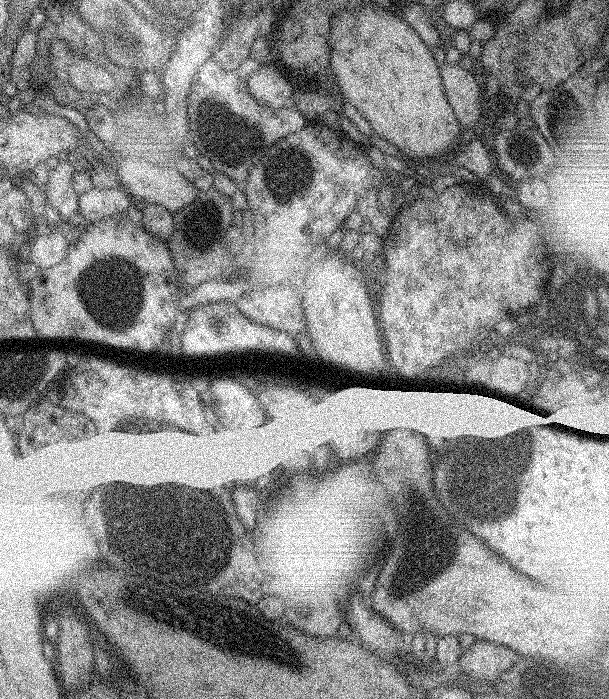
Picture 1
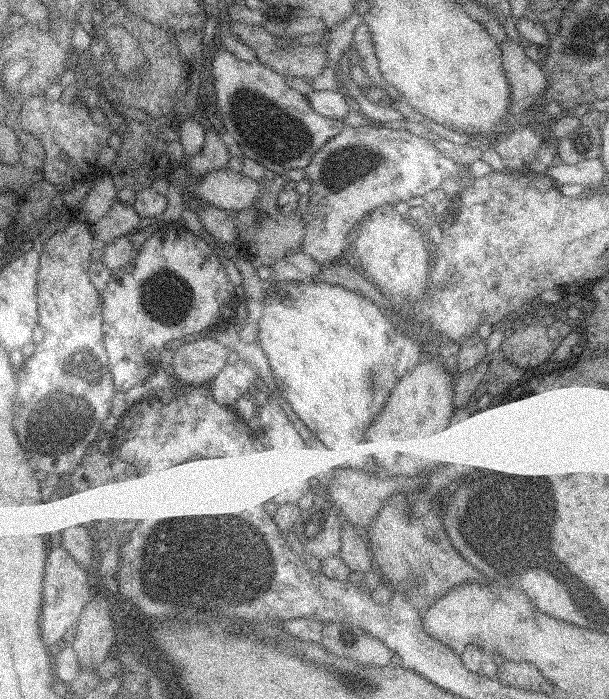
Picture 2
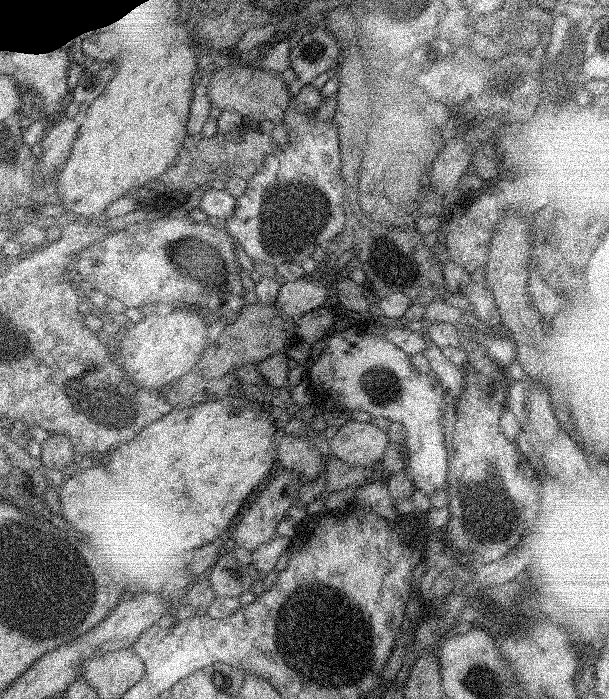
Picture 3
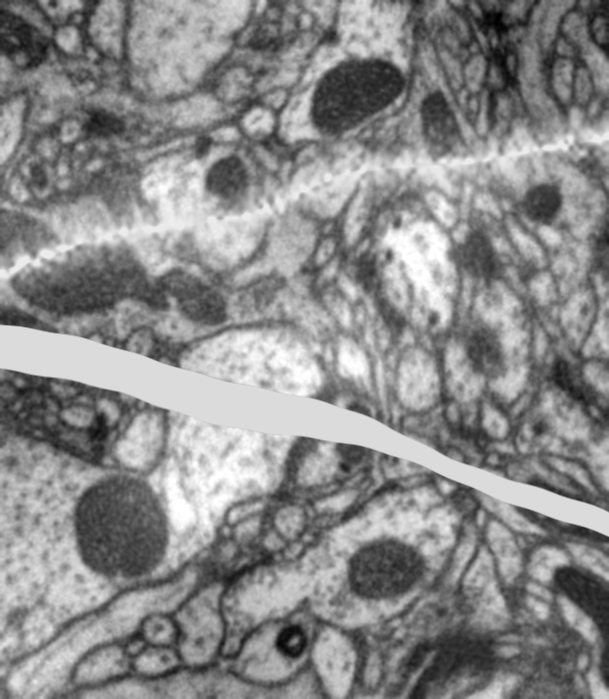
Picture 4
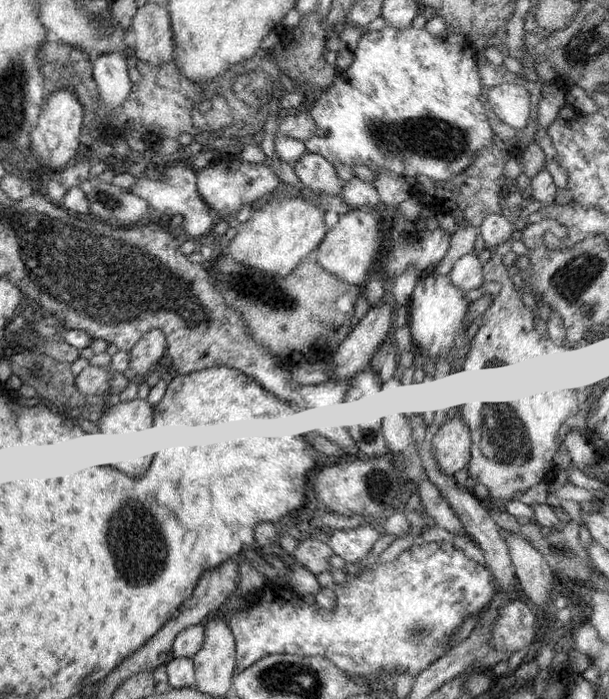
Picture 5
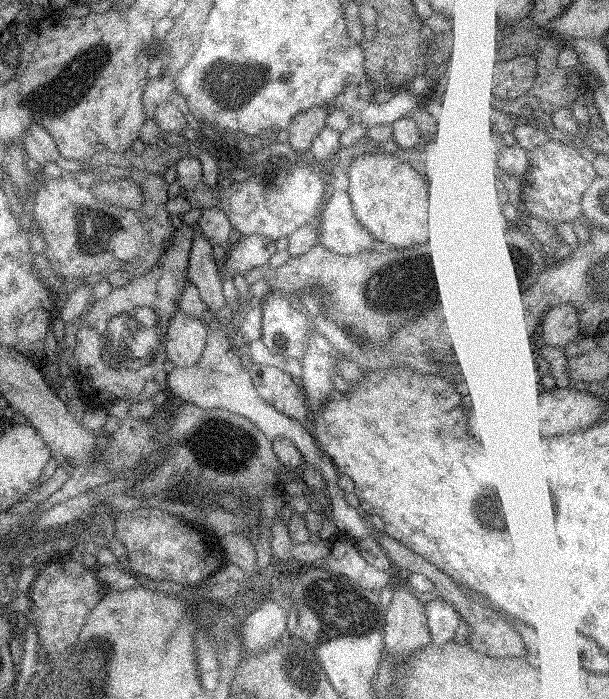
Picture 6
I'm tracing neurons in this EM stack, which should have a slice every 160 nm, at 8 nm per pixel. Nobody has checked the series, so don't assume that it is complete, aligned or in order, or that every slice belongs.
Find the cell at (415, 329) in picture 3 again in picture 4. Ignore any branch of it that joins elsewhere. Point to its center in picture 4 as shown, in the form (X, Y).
(528, 246)

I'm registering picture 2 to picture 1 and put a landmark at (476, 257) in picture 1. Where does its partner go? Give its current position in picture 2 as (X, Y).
(530, 237)

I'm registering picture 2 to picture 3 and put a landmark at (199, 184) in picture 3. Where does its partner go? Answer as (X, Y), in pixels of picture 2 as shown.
(359, 93)

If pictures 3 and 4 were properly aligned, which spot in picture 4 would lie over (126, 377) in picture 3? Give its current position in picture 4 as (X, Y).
(199, 285)

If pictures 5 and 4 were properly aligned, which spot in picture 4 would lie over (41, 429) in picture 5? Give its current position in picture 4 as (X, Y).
(41, 460)

